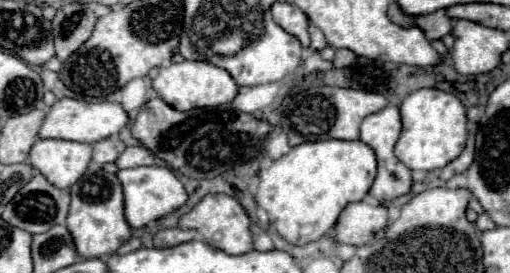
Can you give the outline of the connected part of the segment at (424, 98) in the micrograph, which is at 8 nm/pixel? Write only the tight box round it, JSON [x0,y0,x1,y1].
[395,88,467,170]

